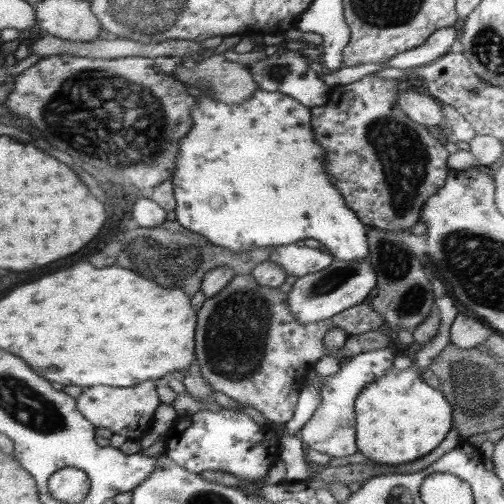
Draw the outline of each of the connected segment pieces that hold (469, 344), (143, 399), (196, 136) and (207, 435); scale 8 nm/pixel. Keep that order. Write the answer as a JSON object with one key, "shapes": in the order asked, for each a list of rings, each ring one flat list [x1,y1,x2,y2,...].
{"shapes":[[[459,312,453,320,450,330,451,343,457,348,466,350,484,344,494,332,492,328,485,326,482,320,478,321,476,318]],[[144,382,130,388,114,386,96,386,86,388,84,395,78,399,80,411,99,428,108,429,108,433,121,434,128,439,141,441,143,437,152,433,158,408,163,406,156,384]],[[260,88,256,89,250,99,242,101,238,104,226,104,224,101,214,97,198,98,199,106,196,106,194,112,195,126,192,127,190,134,184,138,184,144,180,144,180,167,176,167,176,175,173,181,176,188,176,196,178,200,178,208,176,210,177,220,186,228,192,229,194,232,207,237,212,244,232,249,232,251,247,251,256,247,282,246,292,243,302,243,306,238,314,238,321,245,334,255,334,258,341,261,356,261,368,257,368,226,364,225,356,216,356,213,348,207,344,196,340,195,340,189,336,187,334,179,328,175,326,171,326,155,324,155,324,147,317,143,312,133,311,120,312,113,310,107,293,99,291,96,285,95,280,91,268,92]],[[202,410,195,415,181,416,169,433,166,453,177,464,194,472,221,471,249,480,251,487,260,493,267,473,279,460,281,438,271,425,257,424,252,418,241,411,225,410,210,412]]]}

